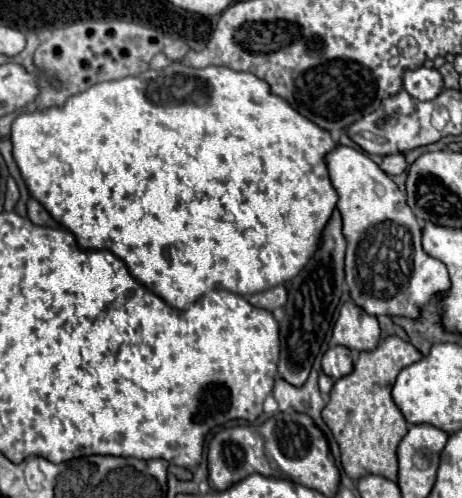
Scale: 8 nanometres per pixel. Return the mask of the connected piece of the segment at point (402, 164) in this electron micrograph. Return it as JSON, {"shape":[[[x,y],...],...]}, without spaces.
{"shape":[[[393,154],[393,156],[385,156],[383,158],[383,164],[381,164],[381,170],[387,172],[389,176],[399,176],[407,170],[407,162],[405,162],[405,156],[403,154]]]}

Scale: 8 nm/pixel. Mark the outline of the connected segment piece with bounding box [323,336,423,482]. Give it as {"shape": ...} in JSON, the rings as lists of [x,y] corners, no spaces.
{"shape":[[[397,336],[385,338],[373,352],[361,352],[355,362],[355,370],[335,382],[331,390],[331,400],[323,408],[323,420],[331,428],[335,440],[341,448],[341,464],[349,478],[359,480],[369,474],[379,474],[397,482],[399,462],[397,446],[409,430],[401,410],[391,398],[397,374],[419,362],[423,354],[411,344]]]}

